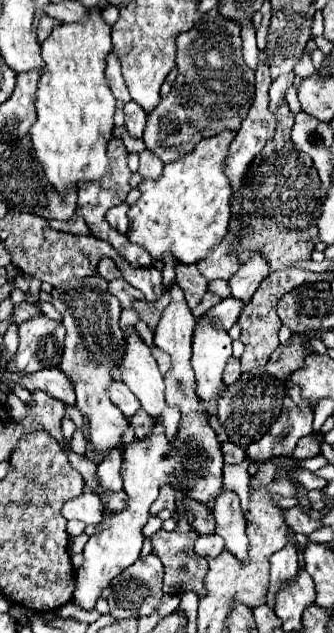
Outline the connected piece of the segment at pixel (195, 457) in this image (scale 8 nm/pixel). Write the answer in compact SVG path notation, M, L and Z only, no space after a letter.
M173 283L169 287L171 303L163 311L159 327L155 331L155 345L171 355L171 369L165 373L165 399L169 405L177 405L181 411L181 425L177 443L169 445L165 431L161 425L155 425L151 435L143 441L133 441L123 449L123 491L129 495L129 503L125 511L111 513L105 529L91 535L85 549L83 549L83 565L75 569L75 591L73 603L81 609L89 611L95 607L101 591L111 587L111 581L123 573L129 565L139 559L139 551L143 545L143 525L149 519L149 507L159 495L161 485L173 485L177 491L187 493L191 499L209 503L223 491L223 455L221 443L217 441L215 431L207 423L209 415L205 405L195 395L195 377L191 369L191 339L195 317L185 303L183 291Z

